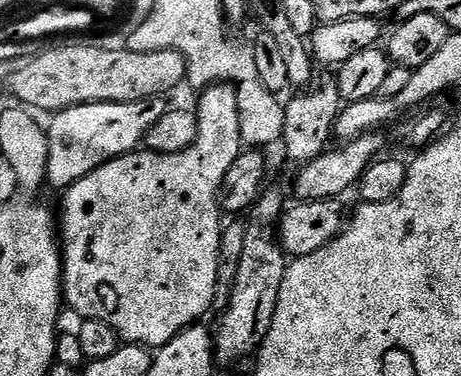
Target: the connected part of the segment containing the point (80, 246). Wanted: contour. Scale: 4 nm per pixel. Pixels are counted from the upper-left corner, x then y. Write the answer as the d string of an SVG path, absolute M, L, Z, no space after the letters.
M217 82L210 88L199 93L200 105L195 105L194 111L198 124L198 138L189 148L178 154L158 154L147 150L128 152L125 156L114 158L98 170L86 174L78 182L74 182L63 193L64 201L58 208L58 239L62 245L64 261L64 283L62 285L62 300L77 312L77 317L86 320L97 320L114 326L121 341L129 344L139 344L142 348L159 350L165 348L179 332L185 332L193 324L203 321L204 315L212 308L216 300L216 288L221 287L219 270L220 238L222 231L222 209L220 207L220 190L224 186L226 174L230 174L230 166L242 155L242 126L238 110L238 94L235 87L227 82Z

